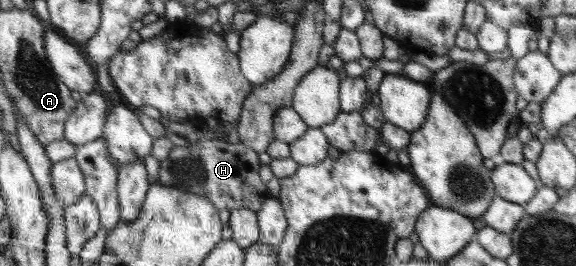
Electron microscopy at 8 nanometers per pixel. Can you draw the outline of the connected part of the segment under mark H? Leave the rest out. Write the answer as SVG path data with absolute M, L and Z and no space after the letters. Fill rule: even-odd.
M202 138L187 147L173 146L168 157L159 163L156 183L202 195L218 209L250 209L258 212L266 199L274 197L260 179L260 166L258 153L242 142L232 144L217 138Z

